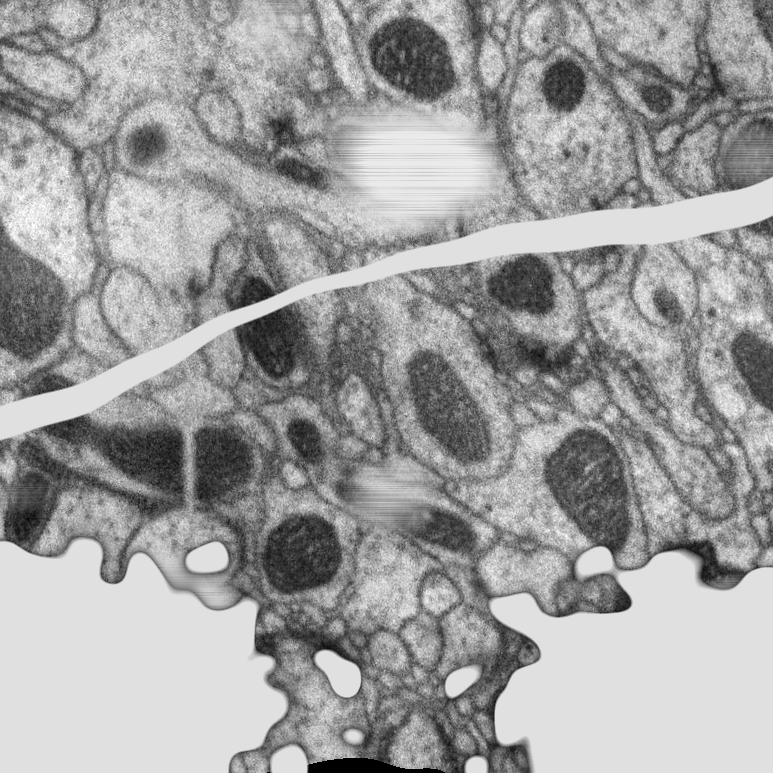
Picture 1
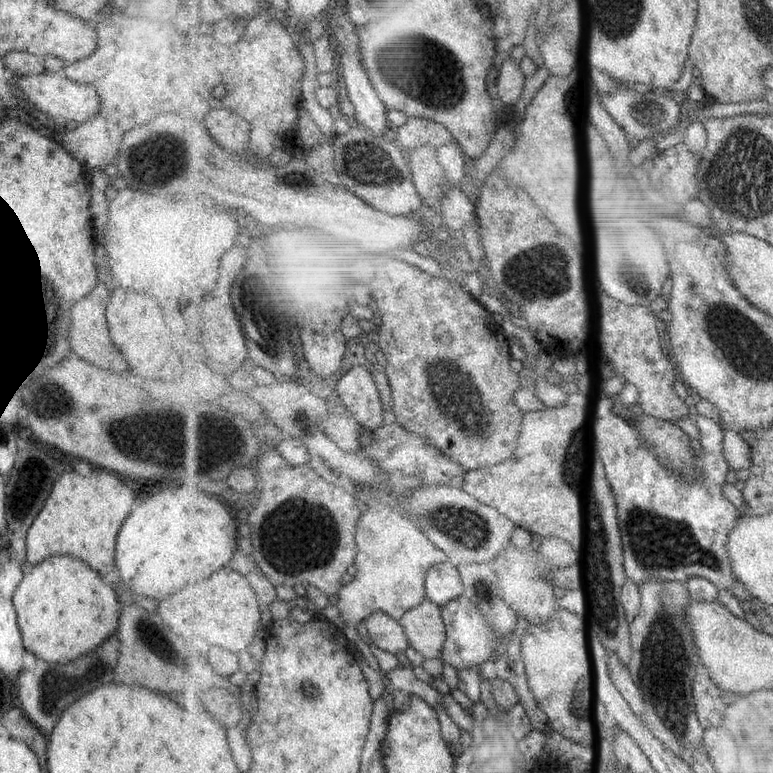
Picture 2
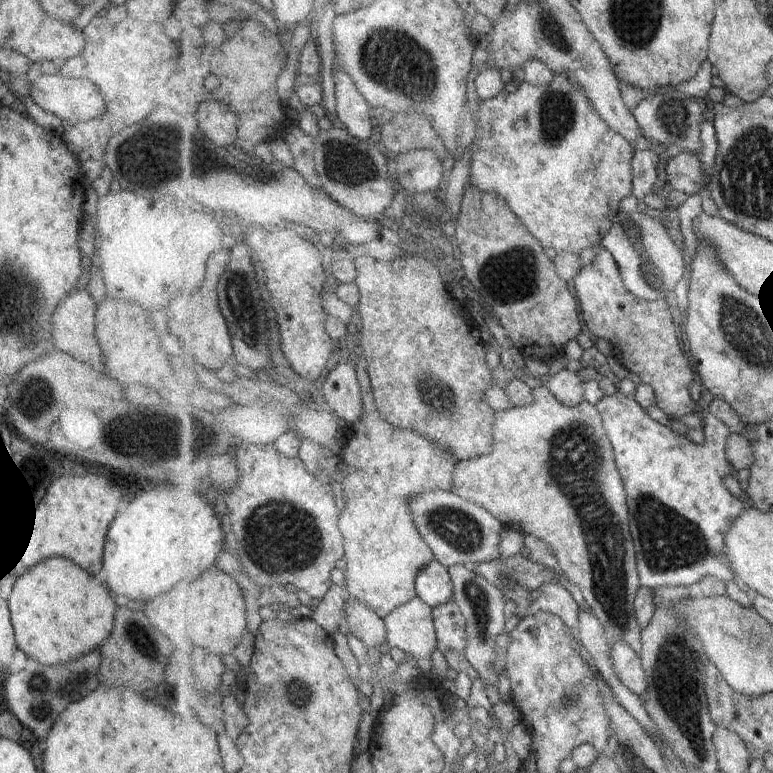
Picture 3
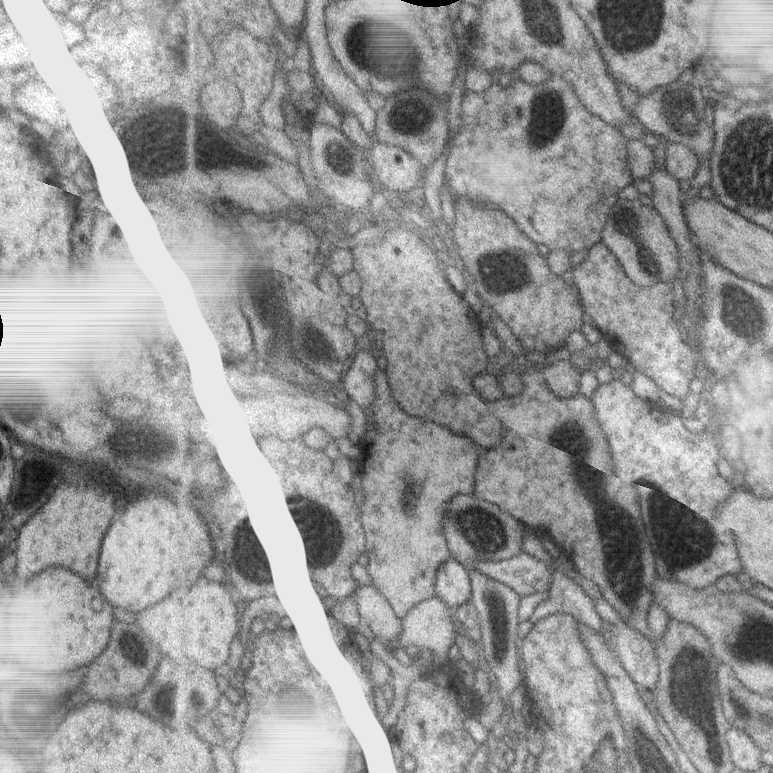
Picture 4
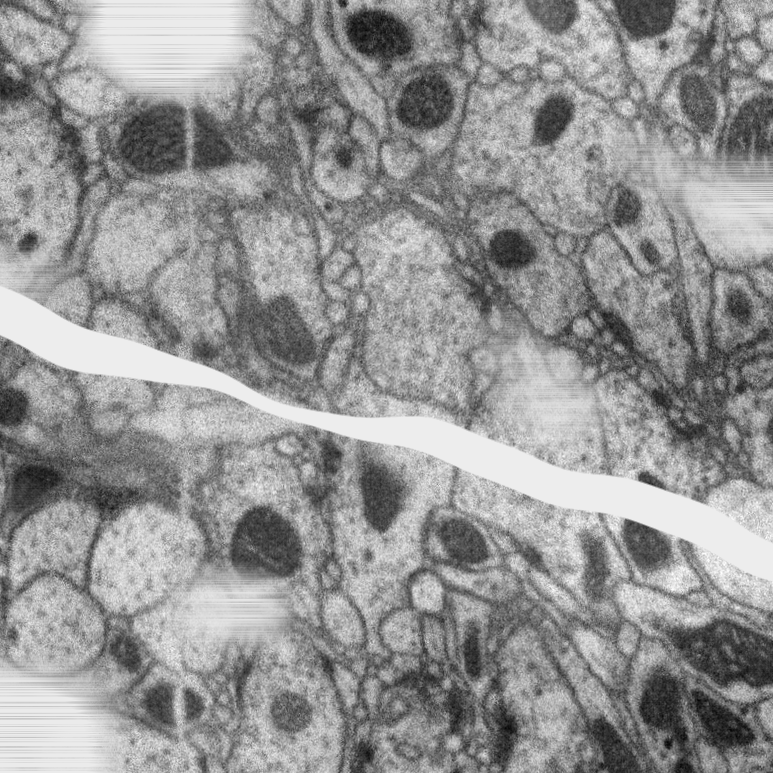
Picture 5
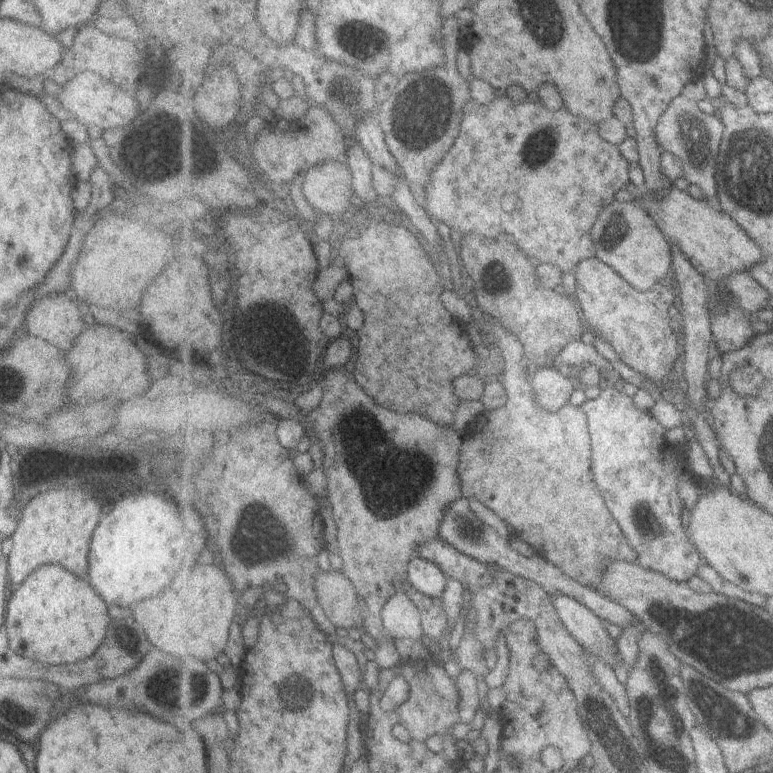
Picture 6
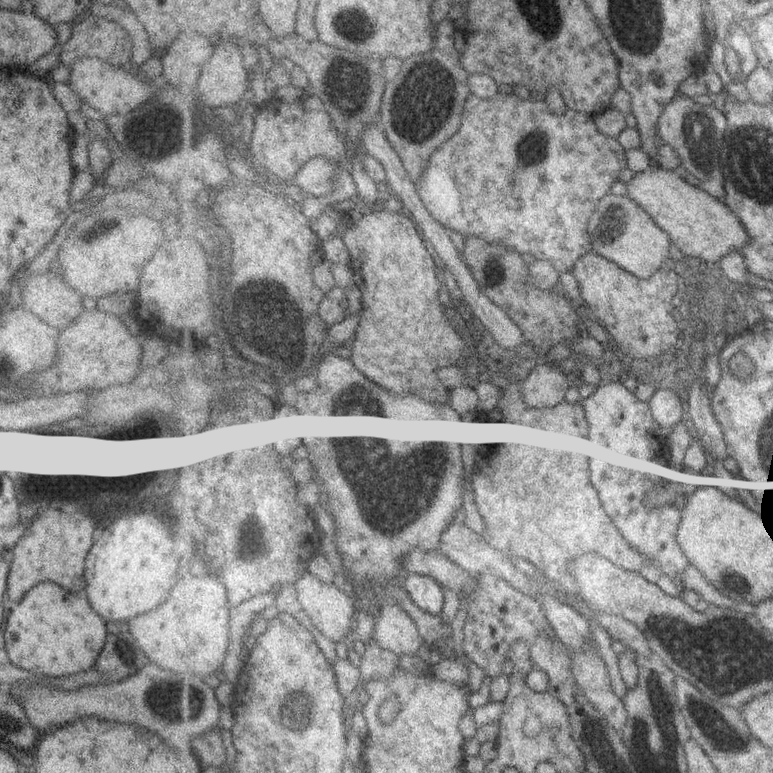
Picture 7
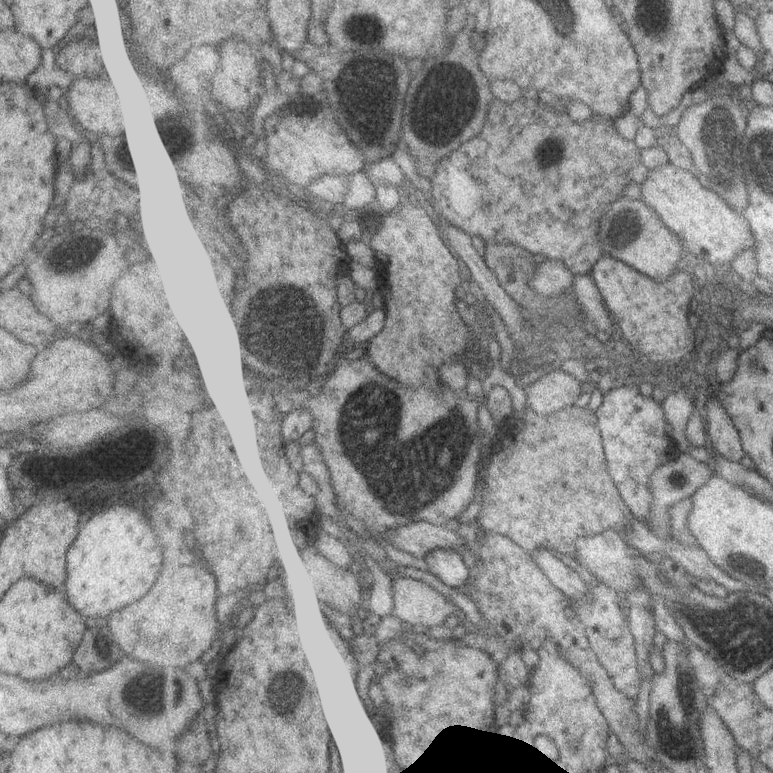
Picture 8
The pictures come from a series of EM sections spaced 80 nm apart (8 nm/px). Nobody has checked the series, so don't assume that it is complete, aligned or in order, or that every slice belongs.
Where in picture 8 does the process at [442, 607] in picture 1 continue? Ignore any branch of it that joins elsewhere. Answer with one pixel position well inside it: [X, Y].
[446, 565]

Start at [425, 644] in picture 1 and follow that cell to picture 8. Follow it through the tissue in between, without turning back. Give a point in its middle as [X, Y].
[418, 604]

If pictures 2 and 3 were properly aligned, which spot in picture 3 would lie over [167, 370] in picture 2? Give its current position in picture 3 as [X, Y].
[160, 370]

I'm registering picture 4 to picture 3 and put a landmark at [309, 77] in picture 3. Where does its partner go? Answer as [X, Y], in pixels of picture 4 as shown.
[308, 68]

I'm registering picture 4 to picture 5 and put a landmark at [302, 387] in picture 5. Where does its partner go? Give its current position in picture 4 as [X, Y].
[326, 391]

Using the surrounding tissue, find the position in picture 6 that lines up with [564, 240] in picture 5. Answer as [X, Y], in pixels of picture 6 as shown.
[555, 268]

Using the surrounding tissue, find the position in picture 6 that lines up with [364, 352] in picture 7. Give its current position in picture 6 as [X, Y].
[364, 362]

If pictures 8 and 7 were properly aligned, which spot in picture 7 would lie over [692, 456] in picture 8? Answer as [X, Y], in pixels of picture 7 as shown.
[678, 458]

